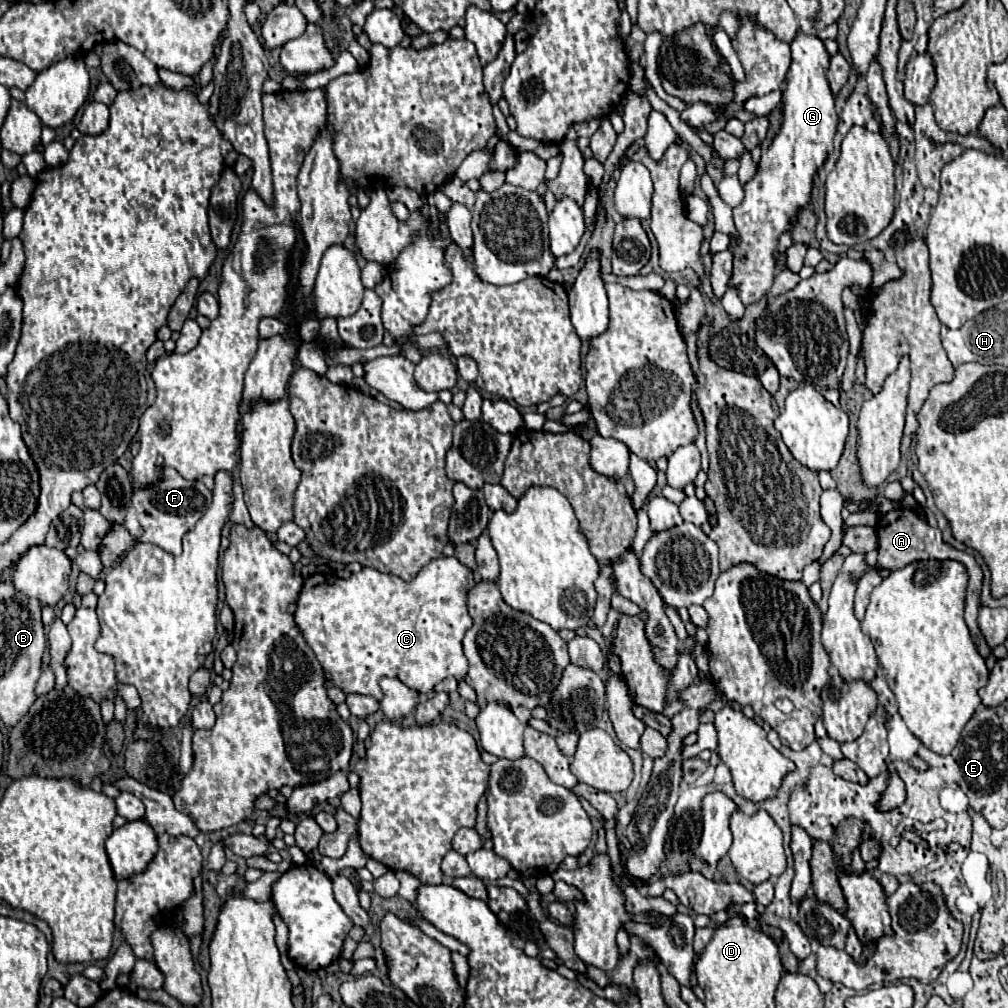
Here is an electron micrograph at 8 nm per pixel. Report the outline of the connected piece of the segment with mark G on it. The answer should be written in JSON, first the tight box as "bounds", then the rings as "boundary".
{"bounds":[728,32,838,306],"boundary":[[[798,32],[794,42],[790,44],[792,48],[792,66],[786,74],[786,90],[782,94],[782,104],[784,104],[784,122],[780,132],[776,134],[774,142],[766,152],[762,152],[762,158],[758,162],[758,170],[750,182],[744,184],[744,202],[734,208],[734,224],[738,236],[730,236],[730,252],[734,254],[734,270],[732,278],[728,282],[728,288],[736,288],[740,300],[744,306],[754,304],[768,296],[772,282],[774,282],[774,272],[776,272],[776,248],[778,248],[778,236],[784,232],[792,232],[794,228],[794,218],[798,212],[810,204],[810,194],[812,194],[812,180],[814,174],[824,166],[826,158],[832,154],[832,140],[836,134],[838,126],[838,114],[834,110],[834,98],[830,92],[830,86],[826,82],[826,70],[830,64],[830,56],[824,48],[824,42],[812,34]]]}

